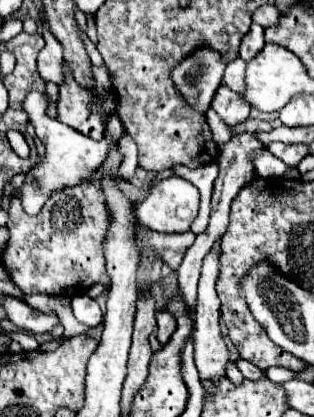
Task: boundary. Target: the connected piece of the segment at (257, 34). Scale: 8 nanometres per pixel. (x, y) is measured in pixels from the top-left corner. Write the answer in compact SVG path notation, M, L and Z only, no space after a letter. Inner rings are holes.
M254 23L254 25L250 26L250 31L248 31L248 33L244 35L244 39L242 39L240 57L242 57L246 63L252 61L263 48L264 44L264 29Z

